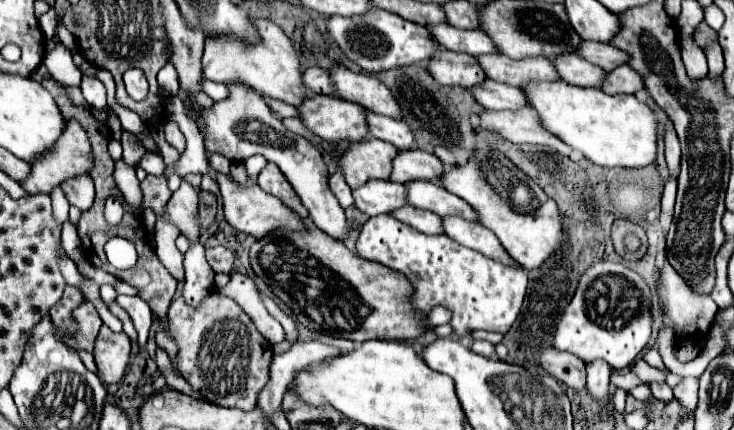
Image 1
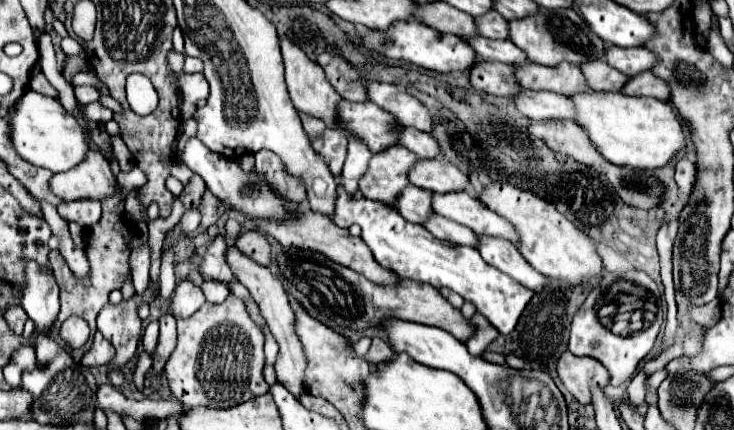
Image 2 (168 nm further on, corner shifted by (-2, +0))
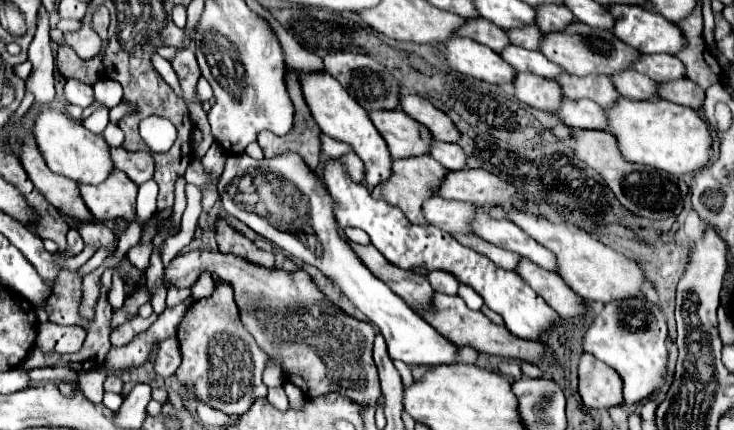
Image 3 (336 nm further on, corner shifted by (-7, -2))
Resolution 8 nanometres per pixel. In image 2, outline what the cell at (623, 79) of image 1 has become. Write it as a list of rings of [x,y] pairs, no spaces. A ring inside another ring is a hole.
[[[649,71],[649,73],[639,73],[637,77],[631,77],[631,81],[623,89],[623,93],[625,95],[645,95],[645,97],[669,101],[671,87],[667,85],[667,81],[663,81],[661,77],[657,77]]]

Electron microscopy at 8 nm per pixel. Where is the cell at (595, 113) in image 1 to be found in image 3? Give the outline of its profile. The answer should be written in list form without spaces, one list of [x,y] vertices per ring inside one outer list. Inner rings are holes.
[[[618,97],[614,101],[614,107],[606,107],[604,111],[608,119],[606,131],[610,131],[610,135],[618,139],[622,157],[630,163],[648,165],[672,175],[684,175],[702,169],[710,159],[710,127],[690,107],[674,105],[672,101],[664,99],[632,101],[626,97]]]

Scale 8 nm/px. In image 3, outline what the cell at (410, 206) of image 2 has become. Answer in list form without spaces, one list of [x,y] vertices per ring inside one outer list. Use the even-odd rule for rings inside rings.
[[[432,195],[422,205],[422,213],[430,225],[446,233],[472,233],[470,229],[470,219],[474,215],[472,203],[446,201],[438,195]]]

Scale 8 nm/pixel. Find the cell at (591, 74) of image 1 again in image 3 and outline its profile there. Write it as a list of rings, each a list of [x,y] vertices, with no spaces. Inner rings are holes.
[[[634,69],[618,71],[618,73],[614,73],[614,77],[610,77],[610,81],[614,81],[616,91],[626,99],[640,99],[642,101],[642,99],[656,97],[658,85],[650,77],[634,71]]]

